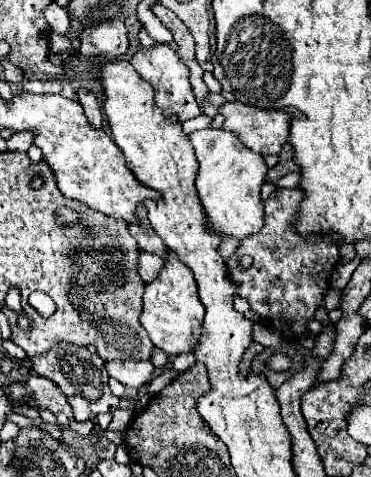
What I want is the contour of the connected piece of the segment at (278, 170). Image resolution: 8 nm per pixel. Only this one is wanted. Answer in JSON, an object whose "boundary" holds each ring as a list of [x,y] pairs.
{"boundary":[[[283,145],[281,153],[279,153],[279,163],[267,171],[265,175],[265,181],[277,181],[281,179],[283,175],[287,173],[293,173],[293,171],[299,171],[299,167],[295,167],[295,161],[293,161],[293,155],[291,155],[291,145]]]}

